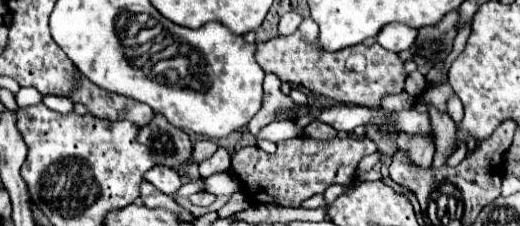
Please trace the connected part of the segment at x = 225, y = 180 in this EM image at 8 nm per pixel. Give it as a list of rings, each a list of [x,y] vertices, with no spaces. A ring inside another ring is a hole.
[[[213,174],[203,180],[203,190],[215,196],[233,196],[239,192],[239,180],[233,174]]]

